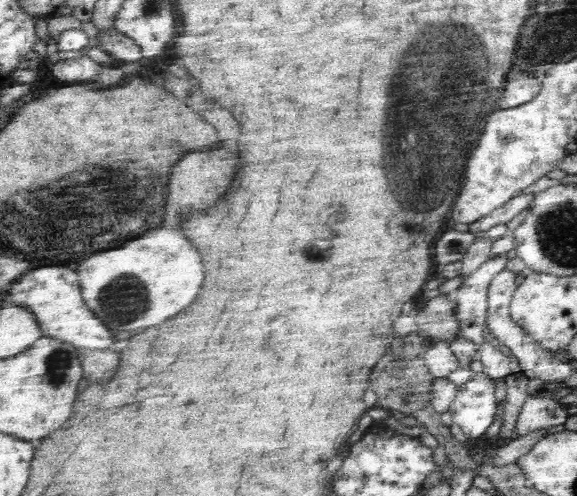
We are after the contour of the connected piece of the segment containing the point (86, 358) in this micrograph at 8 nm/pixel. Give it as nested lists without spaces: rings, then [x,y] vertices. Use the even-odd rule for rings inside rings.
[[[114,347],[77,348],[75,356],[80,362],[82,375],[88,381],[110,379],[118,369],[118,351]]]

